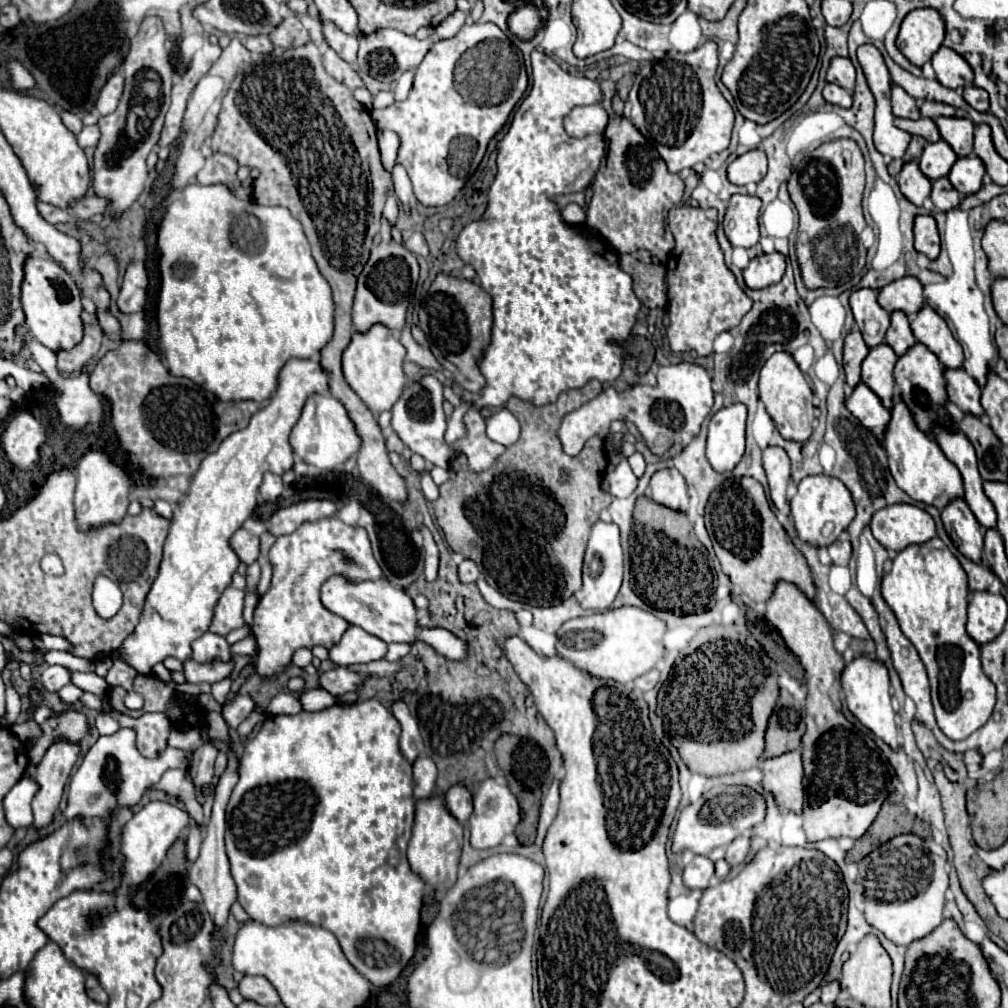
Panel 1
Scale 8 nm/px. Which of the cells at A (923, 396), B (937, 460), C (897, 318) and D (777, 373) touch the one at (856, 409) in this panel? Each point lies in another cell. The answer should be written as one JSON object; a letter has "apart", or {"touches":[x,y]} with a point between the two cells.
{"A":"apart","B":{"touches":[886,425]},"C":"apart","D":"apart"}

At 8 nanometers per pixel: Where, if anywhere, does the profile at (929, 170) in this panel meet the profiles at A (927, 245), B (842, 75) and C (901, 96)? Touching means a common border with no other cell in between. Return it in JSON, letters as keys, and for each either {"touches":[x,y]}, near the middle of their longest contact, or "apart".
{"A":"apart","B":"apart","C":"apart"}

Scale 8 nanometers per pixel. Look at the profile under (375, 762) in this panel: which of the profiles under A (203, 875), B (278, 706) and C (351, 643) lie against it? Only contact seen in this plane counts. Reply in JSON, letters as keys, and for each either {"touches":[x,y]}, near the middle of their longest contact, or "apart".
{"A":{"touches":[224,832]},"B":{"touches":[285,714]},"C":"apart"}

